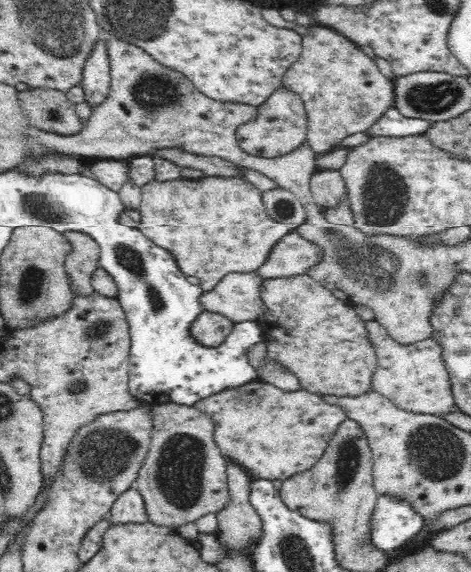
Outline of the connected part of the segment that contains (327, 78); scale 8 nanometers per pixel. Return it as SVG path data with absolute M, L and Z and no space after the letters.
M312 25L309 29L309 33L302 36L301 44L302 49L300 57L287 69L287 72L281 79L281 83L283 87L293 91L296 95L299 95L302 103L304 104L304 109L307 113L307 121L310 123L307 129L307 142L310 144L310 148L314 150L314 153L322 154L324 152L329 152L336 145L339 145L340 141L342 141L345 137L354 133L368 131L376 123L376 121L378 121L378 119L380 119L380 117L388 111L388 109L394 108L394 79L390 79L380 72L376 62L368 57L366 53L362 52L360 48L358 48L357 44L349 40L347 37L340 35L333 29L326 28L324 26Z

